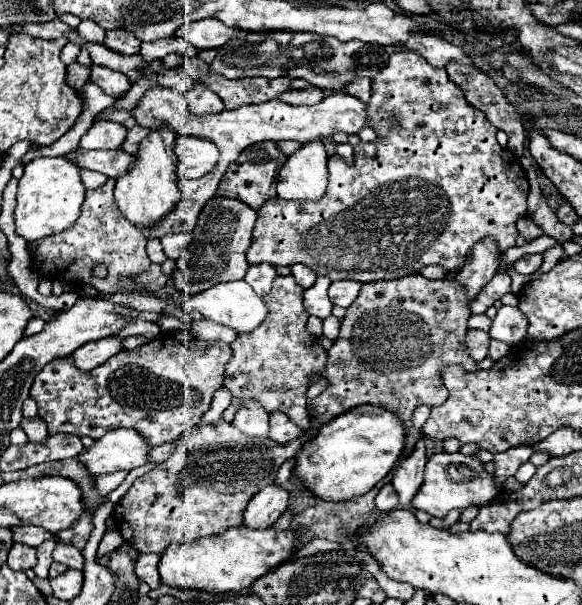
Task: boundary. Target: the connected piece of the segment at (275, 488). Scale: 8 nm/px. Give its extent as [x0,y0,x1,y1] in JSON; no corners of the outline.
[243,485,291,529]

